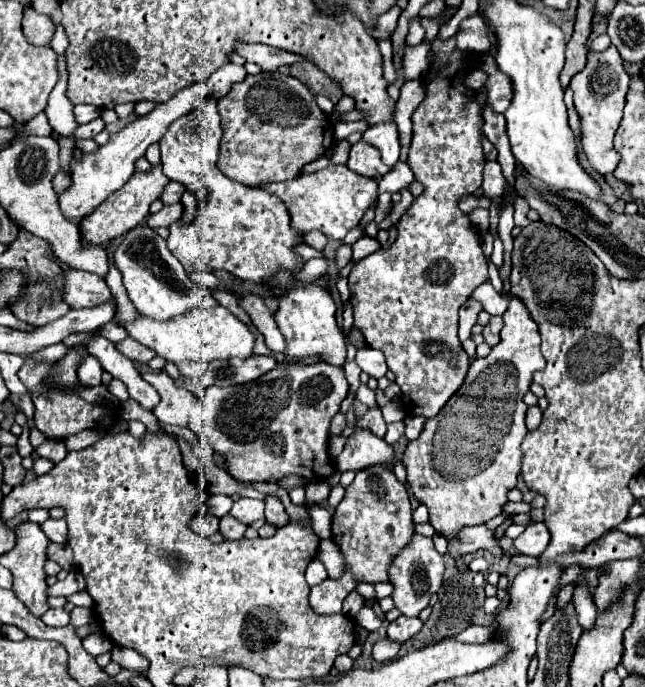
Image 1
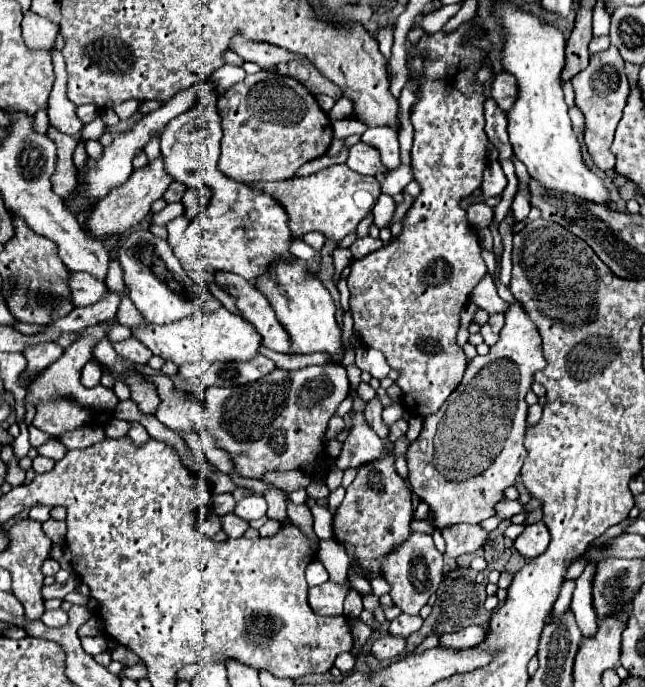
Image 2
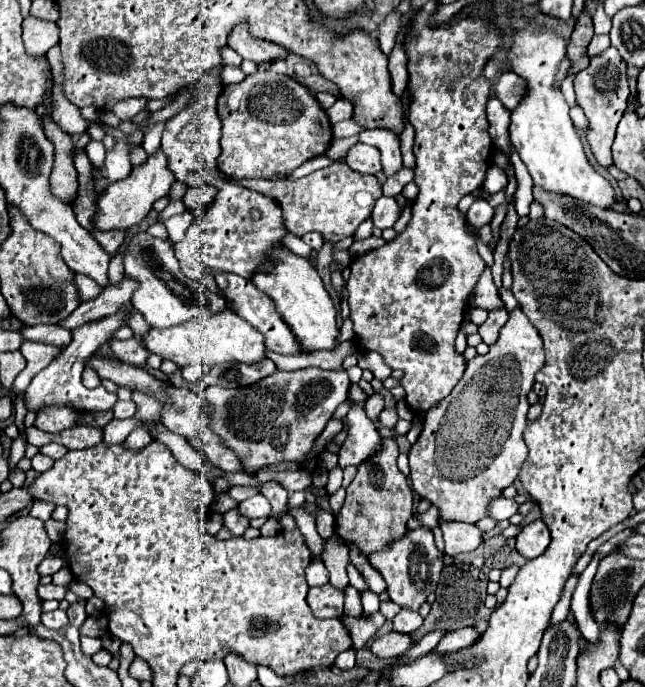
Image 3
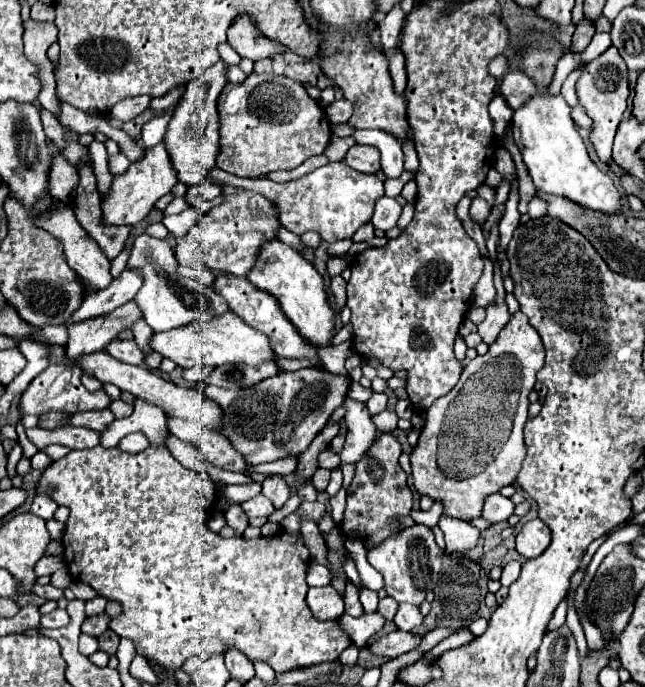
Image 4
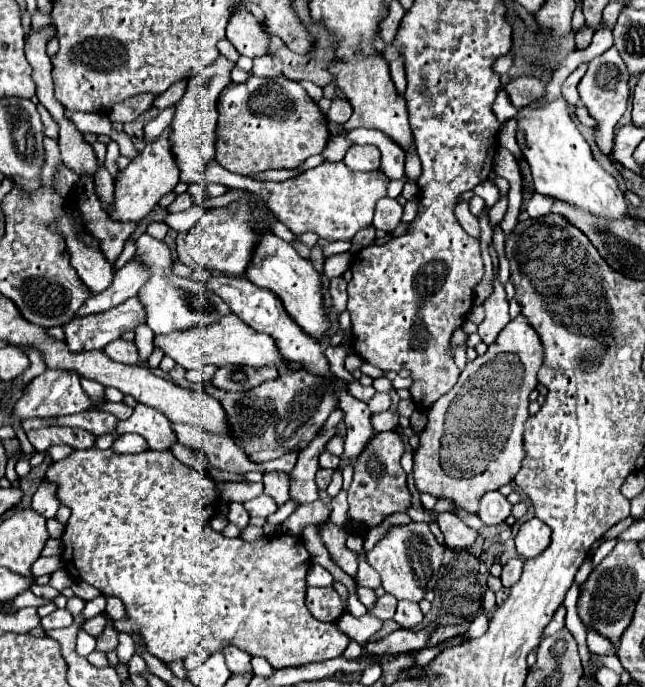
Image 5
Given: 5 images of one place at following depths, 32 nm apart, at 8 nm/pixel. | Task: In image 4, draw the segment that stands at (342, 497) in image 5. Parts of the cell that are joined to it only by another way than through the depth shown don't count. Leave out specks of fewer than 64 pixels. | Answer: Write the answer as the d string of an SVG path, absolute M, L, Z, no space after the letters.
M344 488L336 496L330 498L330 506L332 506L330 516L332 516L334 524L340 524L342 522L342 516L344 516L344 508L346 508L346 490Z

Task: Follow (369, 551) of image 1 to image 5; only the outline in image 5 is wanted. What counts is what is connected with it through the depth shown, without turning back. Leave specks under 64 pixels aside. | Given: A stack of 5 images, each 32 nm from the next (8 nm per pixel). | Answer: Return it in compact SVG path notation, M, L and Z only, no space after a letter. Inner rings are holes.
M378 432L366 444L364 452L354 462L354 480L348 488L348 504L350 504L350 520L354 528L372 528L378 526L388 514L406 512L410 506L410 492L406 488L406 472L400 464L404 454L404 442L398 432ZM308 588L306 590L306 608L320 622L336 622L342 614L342 602L338 592L328 588Z

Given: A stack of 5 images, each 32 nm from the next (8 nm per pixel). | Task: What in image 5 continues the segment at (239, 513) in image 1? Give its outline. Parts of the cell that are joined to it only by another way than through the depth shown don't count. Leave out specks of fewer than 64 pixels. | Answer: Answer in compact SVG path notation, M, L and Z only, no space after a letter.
M260 494L254 500L248 500L244 506L250 516L262 516L262 518L266 518L278 510L278 504L274 500L270 500L270 496L264 496L264 494Z

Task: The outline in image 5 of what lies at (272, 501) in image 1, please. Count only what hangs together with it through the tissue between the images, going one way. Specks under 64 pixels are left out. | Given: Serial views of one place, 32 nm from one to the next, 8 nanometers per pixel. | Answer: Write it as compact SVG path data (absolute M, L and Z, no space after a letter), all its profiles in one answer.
M264 472L264 494L272 496L278 504L288 500L288 474L286 472Z

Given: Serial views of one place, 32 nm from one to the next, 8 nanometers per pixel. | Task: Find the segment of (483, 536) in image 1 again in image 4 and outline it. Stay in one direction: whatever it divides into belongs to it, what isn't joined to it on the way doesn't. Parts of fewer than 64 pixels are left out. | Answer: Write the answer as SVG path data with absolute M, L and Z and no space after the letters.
M442 514L438 525L432 527L431 530L436 543L442 549L445 548L444 538L446 538L446 552L450 552L450 554L472 550L476 546L478 538L480 538L480 532L476 528L472 528L464 520L456 520L456 518L450 518L450 516L444 516L444 514Z

